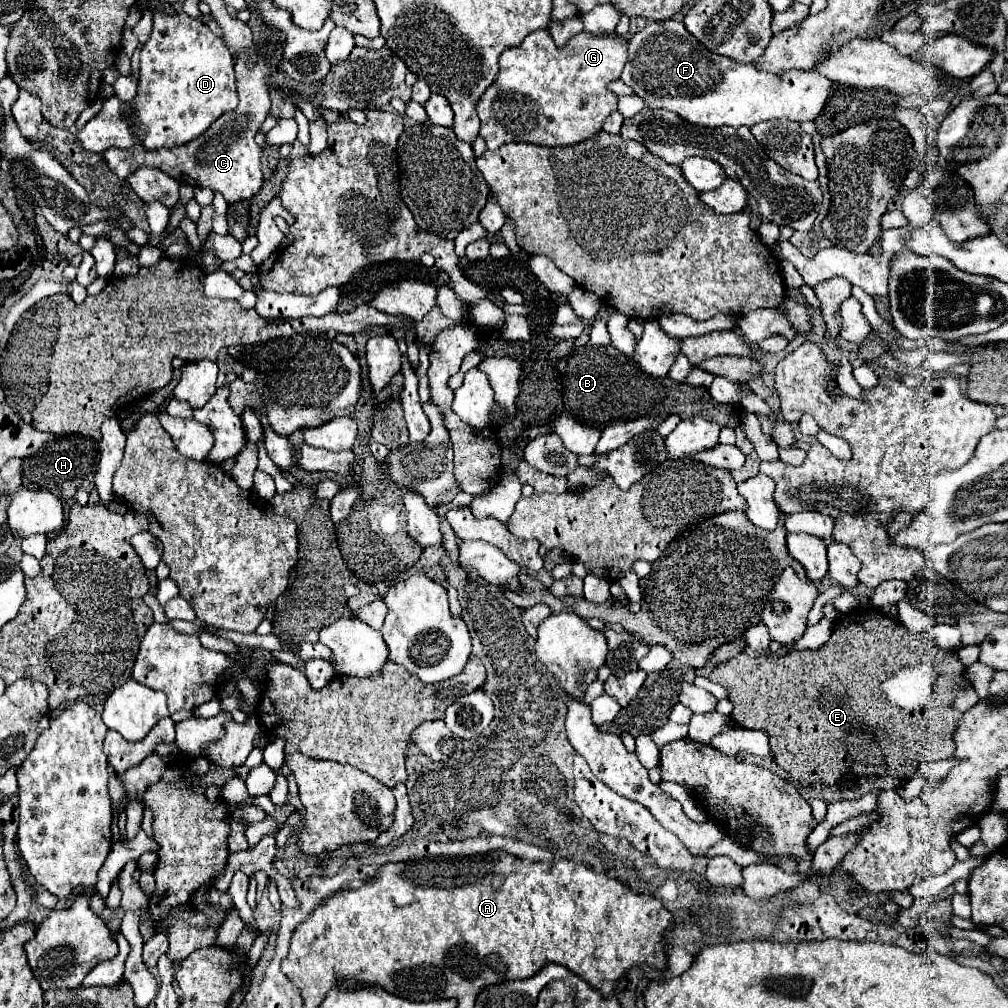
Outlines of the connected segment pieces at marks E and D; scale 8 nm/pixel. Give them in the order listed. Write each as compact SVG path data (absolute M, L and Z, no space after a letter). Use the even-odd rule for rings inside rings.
M861 607L861 611L857 609L837 619L829 641L819 649L793 651L783 657L751 657L747 653L739 653L719 665L709 679L727 687L729 699L735 705L731 713L735 727L765 729L769 735L773 756L758 757L742 751L739 757L745 763L761 765L783 779L803 785L799 793L806 800L817 797L825 803L833 803L863 797L871 791L871 783L875 779L861 779L857 789L853 789L853 785L841 785L845 781L849 783L857 777L881 775L907 781L913 773L893 773L893 765L917 769L917 761L921 759L951 757L955 749L953 733L959 727L959 717L963 715L953 707L957 691L955 679L963 675L965 665L959 661L957 651L937 647L933 631L911 633L899 619L885 615L881 609L875 611L873 607ZM887 681L893 681L893 703L887 699L883 689L883 683Z
M155 11L151 37L141 49L139 89L137 95L131 99L131 105L127 105L119 97L105 99L101 111L81 131L75 131L75 137L81 141L83 149L93 153L103 153L109 147L131 149L133 145L143 145L149 151L157 151L161 147L173 149L197 139L217 117L221 117L225 111L235 109L237 103L239 97L235 85L233 57L223 39L213 35L203 21L197 21L187 13L167 15L162 11Z

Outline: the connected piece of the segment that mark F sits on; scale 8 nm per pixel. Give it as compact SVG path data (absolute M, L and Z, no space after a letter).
M667 19L661 23L655 21L629 39L629 57L621 73L621 81L633 87L635 95L643 97L647 107L669 109L673 113L679 113L685 121L701 127L753 127L769 119L791 119L797 123L813 121L823 111L829 97L835 95L835 83L827 77L821 77L819 73L797 69L769 73L757 69L755 63L739 63L731 57L717 55L705 49L705 45L701 45L677 19Z

